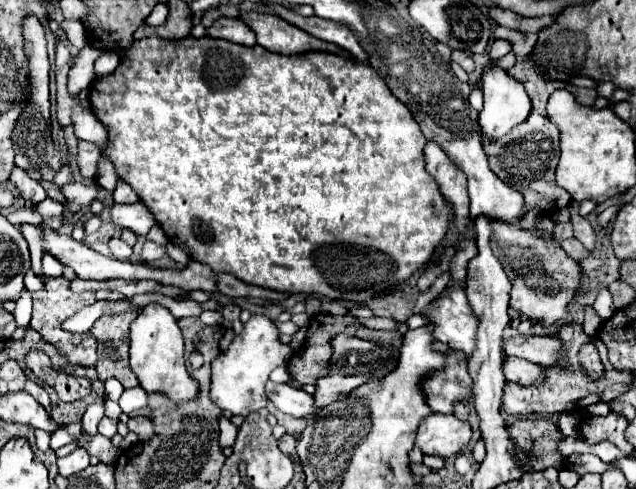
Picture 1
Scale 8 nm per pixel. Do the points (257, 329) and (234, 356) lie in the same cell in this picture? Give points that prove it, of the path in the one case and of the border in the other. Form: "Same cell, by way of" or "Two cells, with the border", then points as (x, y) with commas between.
Same cell, by way of (249, 346)

